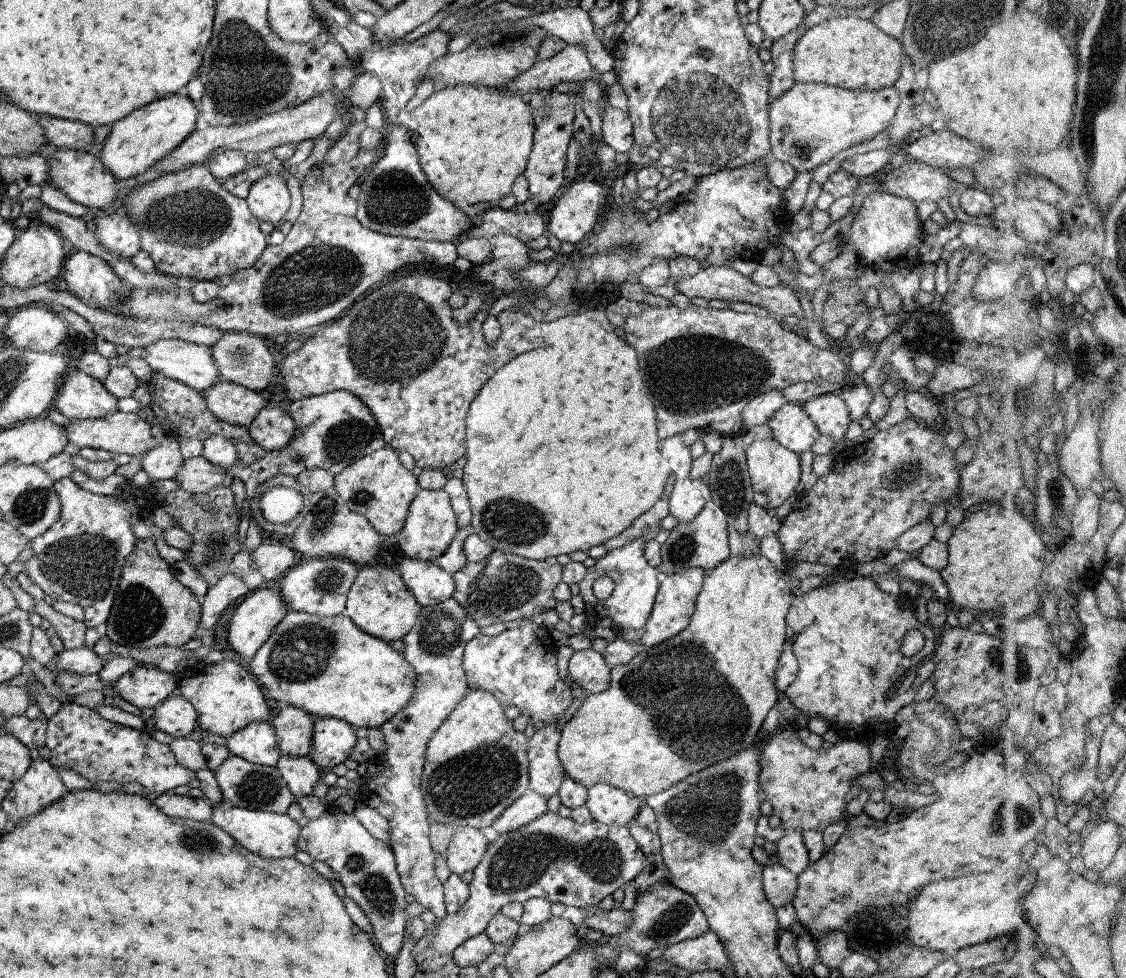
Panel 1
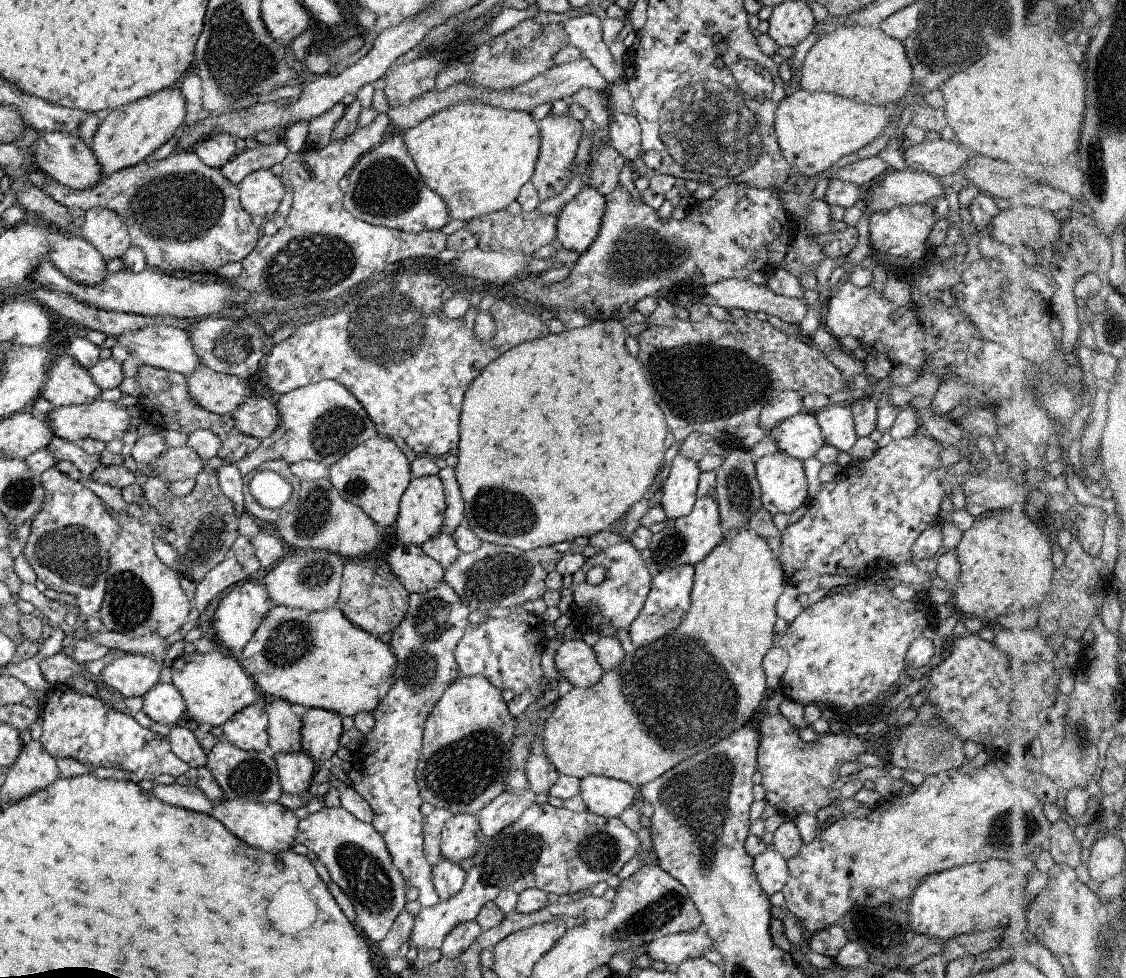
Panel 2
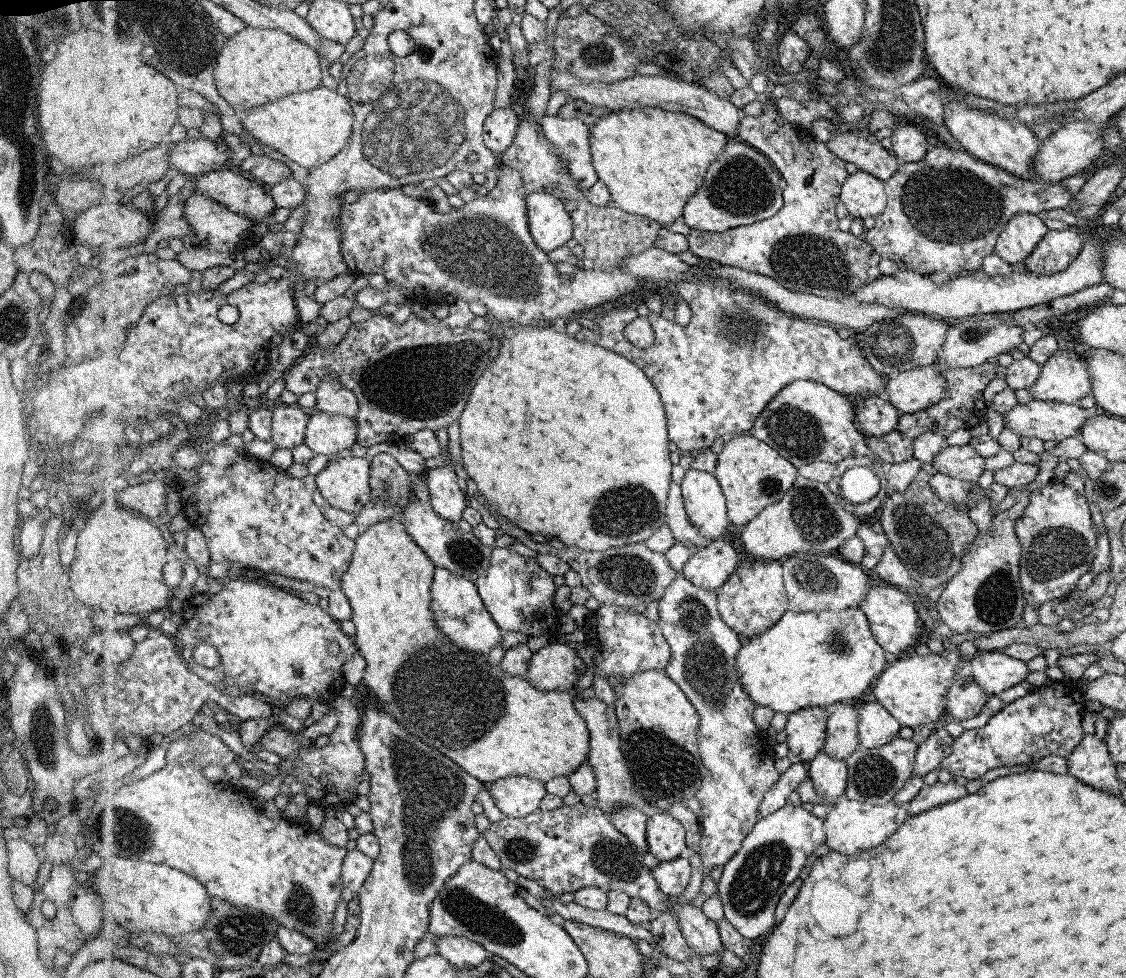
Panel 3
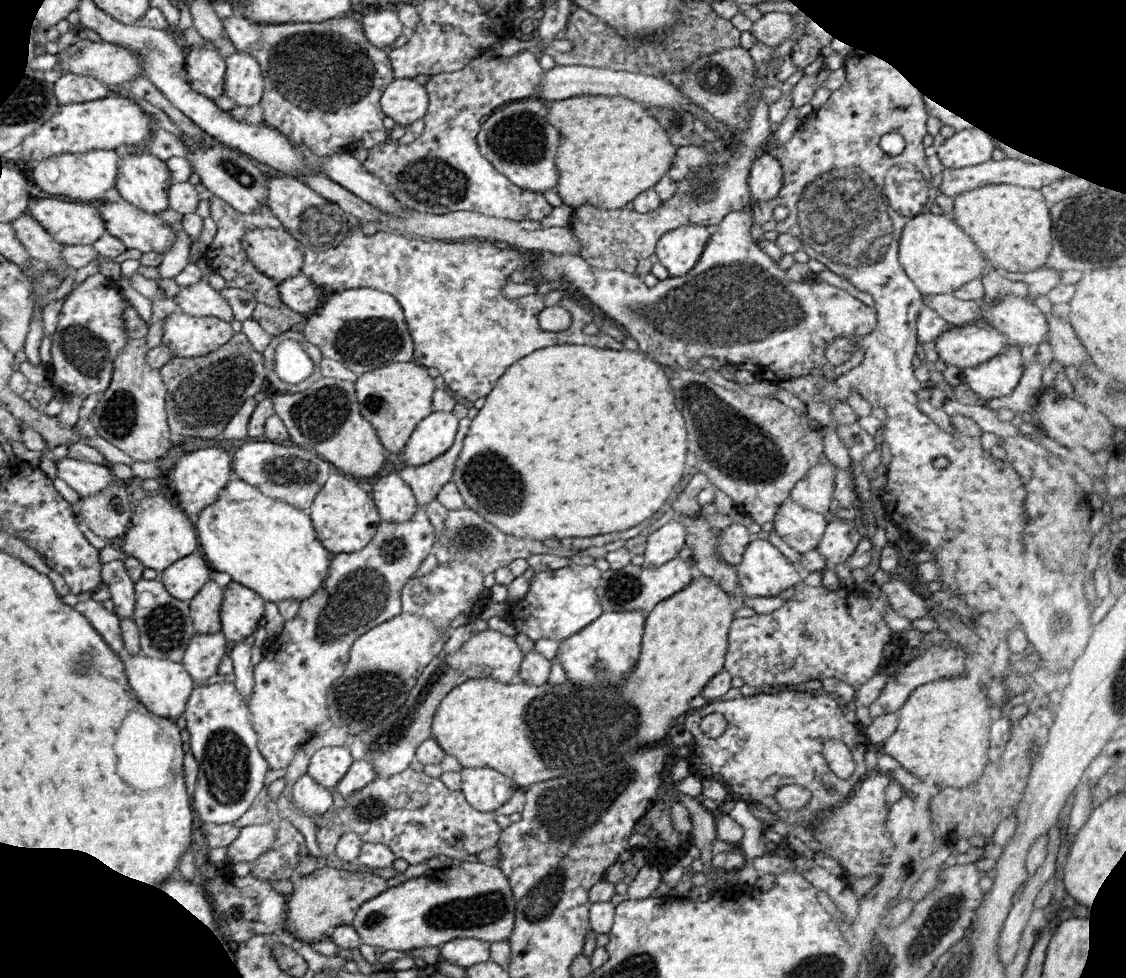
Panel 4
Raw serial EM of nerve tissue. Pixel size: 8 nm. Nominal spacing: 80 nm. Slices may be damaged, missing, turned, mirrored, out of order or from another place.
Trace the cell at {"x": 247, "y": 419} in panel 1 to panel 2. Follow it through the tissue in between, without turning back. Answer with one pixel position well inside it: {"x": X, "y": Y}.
{"x": 219, "y": 393}

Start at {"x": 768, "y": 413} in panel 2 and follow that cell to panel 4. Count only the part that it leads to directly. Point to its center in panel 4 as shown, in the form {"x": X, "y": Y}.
{"x": 816, "y": 492}

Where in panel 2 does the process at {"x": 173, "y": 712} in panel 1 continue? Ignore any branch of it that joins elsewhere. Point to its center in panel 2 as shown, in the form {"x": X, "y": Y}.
{"x": 163, "y": 703}

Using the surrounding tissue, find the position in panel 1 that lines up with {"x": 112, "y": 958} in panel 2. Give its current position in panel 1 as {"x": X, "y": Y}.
{"x": 120, "y": 968}

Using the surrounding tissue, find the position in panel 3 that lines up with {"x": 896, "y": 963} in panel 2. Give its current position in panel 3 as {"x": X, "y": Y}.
{"x": 229, "y": 963}

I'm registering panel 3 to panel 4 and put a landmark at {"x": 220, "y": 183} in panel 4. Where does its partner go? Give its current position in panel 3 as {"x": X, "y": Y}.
{"x": 999, "y": 345}

